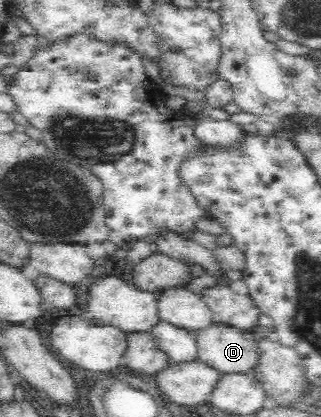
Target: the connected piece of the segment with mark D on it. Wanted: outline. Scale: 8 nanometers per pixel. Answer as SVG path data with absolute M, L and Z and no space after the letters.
M214 322L194 334L196 359L221 373L252 373L258 364L257 343L242 329Z

